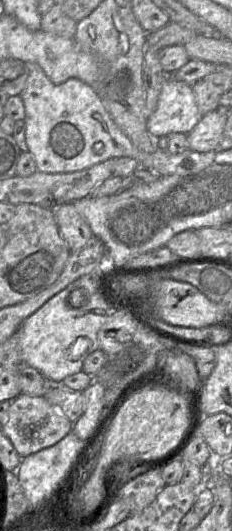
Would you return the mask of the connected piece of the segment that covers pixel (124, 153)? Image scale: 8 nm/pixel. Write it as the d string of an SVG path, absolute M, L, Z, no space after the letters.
M27 63L28 64L28 78L26 81L26 86L24 90L19 94L22 98L22 101L25 106L25 125L26 125L26 141L28 145L28 150L30 153L33 154L37 170L41 172L46 173L67 173L67 172L75 172L75 171L81 171L83 169L89 168L95 164L98 164L100 162L106 161L108 159L112 158L121 158L121 157L130 157L135 159L139 166L149 169L155 173L157 173L159 176L166 176L166 175L180 175L180 176L186 176L186 175L192 175L196 174L205 168L209 167L213 163L215 163L215 152L214 151L208 151L208 152L198 152L198 151L192 151L192 150L185 150L181 153L172 154L163 150L156 150L153 153L147 153L140 149L138 149L130 140L130 138L116 125L116 123L111 118L110 114L108 113L99 93L94 90L91 86L87 85L83 81L81 81L78 78L72 77L67 79L65 82L61 84L54 84L48 76L45 74L44 70L38 65L37 63Z

